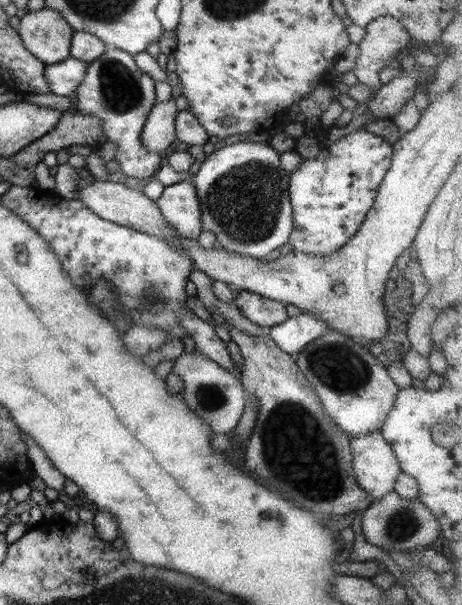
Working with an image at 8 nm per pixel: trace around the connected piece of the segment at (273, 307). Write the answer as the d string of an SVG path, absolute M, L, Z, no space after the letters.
M236 290L235 306L243 316L259 326L274 327L289 318L286 308L279 302L271 301L260 294Z

